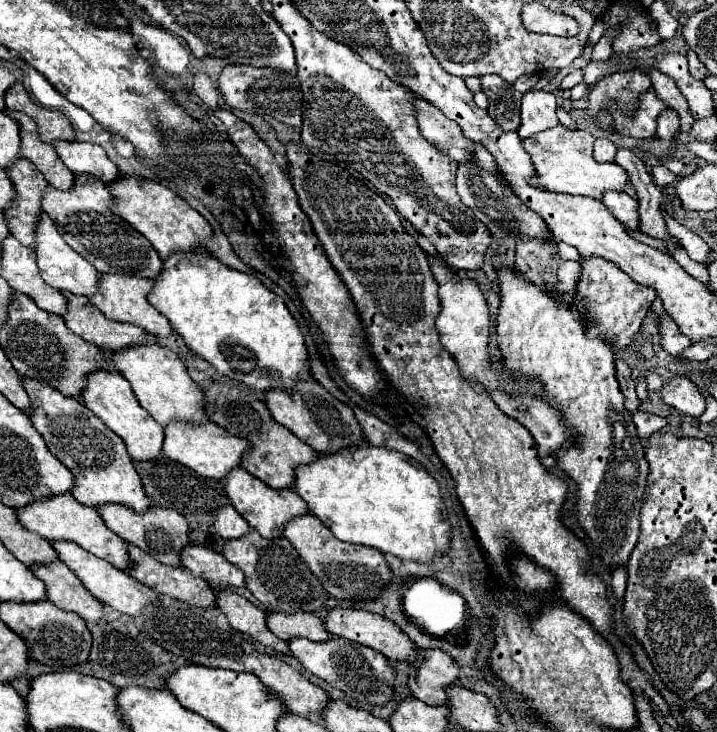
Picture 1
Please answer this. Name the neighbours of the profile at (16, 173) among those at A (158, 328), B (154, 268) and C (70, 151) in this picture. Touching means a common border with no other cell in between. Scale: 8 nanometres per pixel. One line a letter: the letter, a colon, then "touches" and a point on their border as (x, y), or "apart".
A: apart
B: touches (42, 198)
C: apart

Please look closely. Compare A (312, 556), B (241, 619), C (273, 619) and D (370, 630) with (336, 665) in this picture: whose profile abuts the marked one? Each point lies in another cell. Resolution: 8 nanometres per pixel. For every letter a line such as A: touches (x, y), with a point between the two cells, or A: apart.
A: apart
B: touches (289, 648)
C: touches (310, 639)
D: touches (364, 645)

